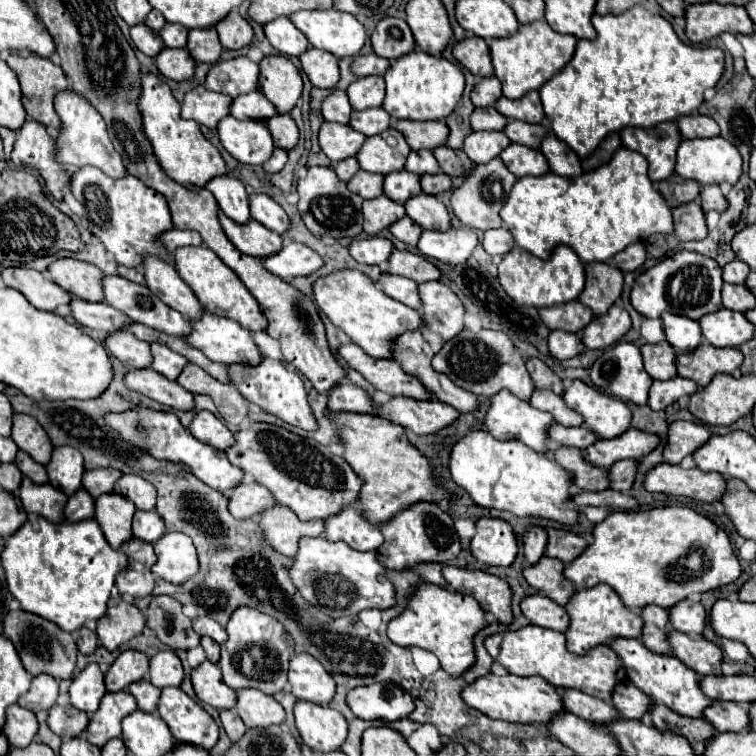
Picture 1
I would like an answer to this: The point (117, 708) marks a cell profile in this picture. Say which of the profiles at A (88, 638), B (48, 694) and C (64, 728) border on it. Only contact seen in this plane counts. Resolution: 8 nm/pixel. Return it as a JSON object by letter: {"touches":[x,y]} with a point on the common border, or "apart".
{"A":"apart","B":"apart","C":{"touches":[87,724]}}

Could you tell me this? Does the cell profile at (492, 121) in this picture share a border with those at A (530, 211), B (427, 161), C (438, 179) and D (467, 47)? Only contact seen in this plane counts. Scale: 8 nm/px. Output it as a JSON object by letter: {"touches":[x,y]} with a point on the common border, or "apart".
{"A":"apart","B":"apart","C":"apart","D":"apart"}

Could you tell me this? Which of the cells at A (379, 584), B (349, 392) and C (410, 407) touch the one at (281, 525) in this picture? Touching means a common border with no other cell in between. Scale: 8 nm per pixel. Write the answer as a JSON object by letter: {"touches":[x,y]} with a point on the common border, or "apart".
{"A":{"touches":[303,537]},"B":"apart","C":"apart"}

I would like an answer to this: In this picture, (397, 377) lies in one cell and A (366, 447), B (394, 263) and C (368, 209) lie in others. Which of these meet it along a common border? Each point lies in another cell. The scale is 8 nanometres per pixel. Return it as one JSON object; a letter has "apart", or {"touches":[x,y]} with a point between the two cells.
{"A":"apart","B":"apart","C":"apart"}

